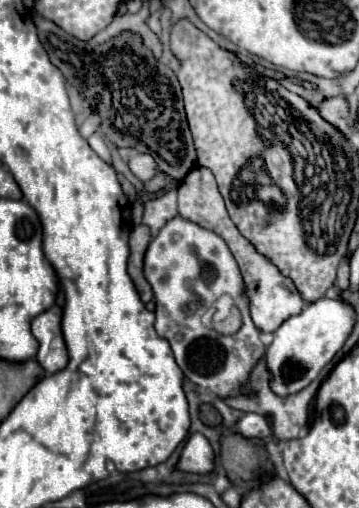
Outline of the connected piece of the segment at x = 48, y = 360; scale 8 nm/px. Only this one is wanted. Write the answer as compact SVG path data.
M53 306L31 322L31 332L39 342L37 360L49 374L63 370L69 360L61 334L61 314L61 308Z

